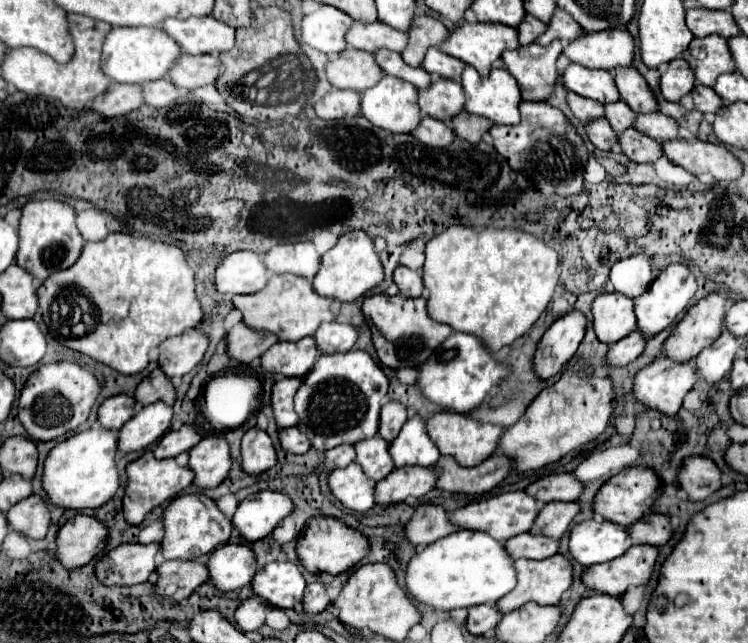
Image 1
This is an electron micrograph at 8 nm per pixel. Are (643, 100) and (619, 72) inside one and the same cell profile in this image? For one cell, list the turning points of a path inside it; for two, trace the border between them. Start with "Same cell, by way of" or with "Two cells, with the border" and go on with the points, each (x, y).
Same cell, by way of (630, 86)

